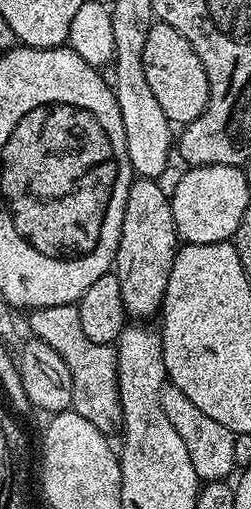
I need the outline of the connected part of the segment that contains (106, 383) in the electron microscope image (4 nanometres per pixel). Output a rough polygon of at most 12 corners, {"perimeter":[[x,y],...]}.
{"perimeter":[[76,305],[28,312],[71,373],[72,410],[121,430],[117,352],[83,333]]}

